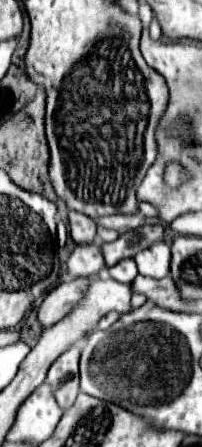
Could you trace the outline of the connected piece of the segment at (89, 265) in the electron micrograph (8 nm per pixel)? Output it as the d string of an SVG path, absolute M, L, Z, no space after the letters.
M79 244L75 246L75 250L67 260L67 272L73 278L97 276L103 266L105 262L103 256L99 254L99 244Z

